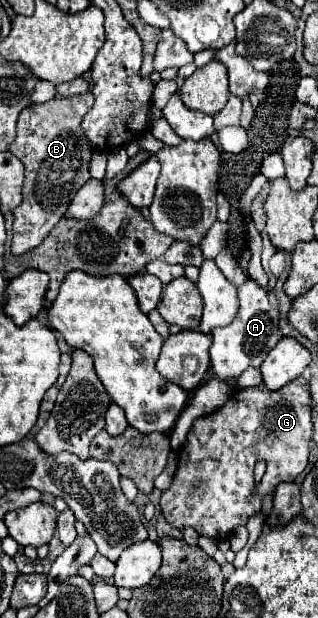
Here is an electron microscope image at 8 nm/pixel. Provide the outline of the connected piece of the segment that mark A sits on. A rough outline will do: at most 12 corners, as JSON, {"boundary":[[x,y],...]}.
{"boundary":[[248,279],[240,309],[212,335],[210,371],[224,383],[260,367],[282,337],[266,289]]}

